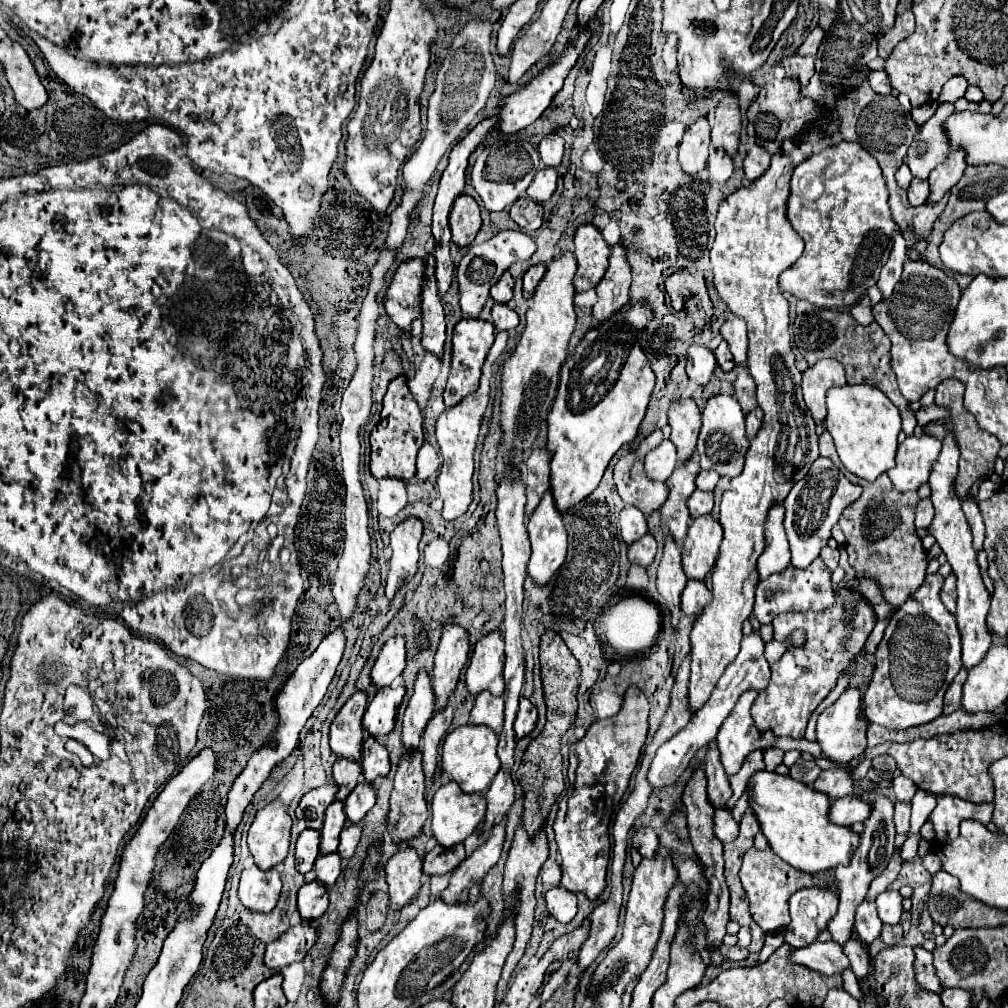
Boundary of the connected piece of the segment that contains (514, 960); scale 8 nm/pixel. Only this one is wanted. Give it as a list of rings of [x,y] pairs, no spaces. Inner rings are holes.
[[[523,823],[517,825],[515,829],[515,837],[513,837],[513,843],[511,843],[511,849],[509,849],[509,857],[507,857],[507,863],[505,863],[505,879],[503,879],[503,891],[505,891],[505,903],[511,905],[511,889],[513,887],[519,887],[521,889],[521,907],[517,911],[517,919],[515,919],[515,943],[513,943],[513,951],[509,953],[507,961],[505,961],[505,967],[503,967],[503,973],[501,973],[501,979],[499,979],[499,989],[505,989],[509,979],[511,979],[511,973],[515,969],[515,965],[519,963],[529,939],[531,939],[531,927],[533,927],[533,911],[535,911],[535,879],[539,875],[539,869],[541,865],[547,861],[547,855],[549,855],[549,845],[547,845],[547,835],[545,835],[545,829],[541,829],[539,833],[535,833],[535,837],[527,837],[527,833],[523,833]]]

